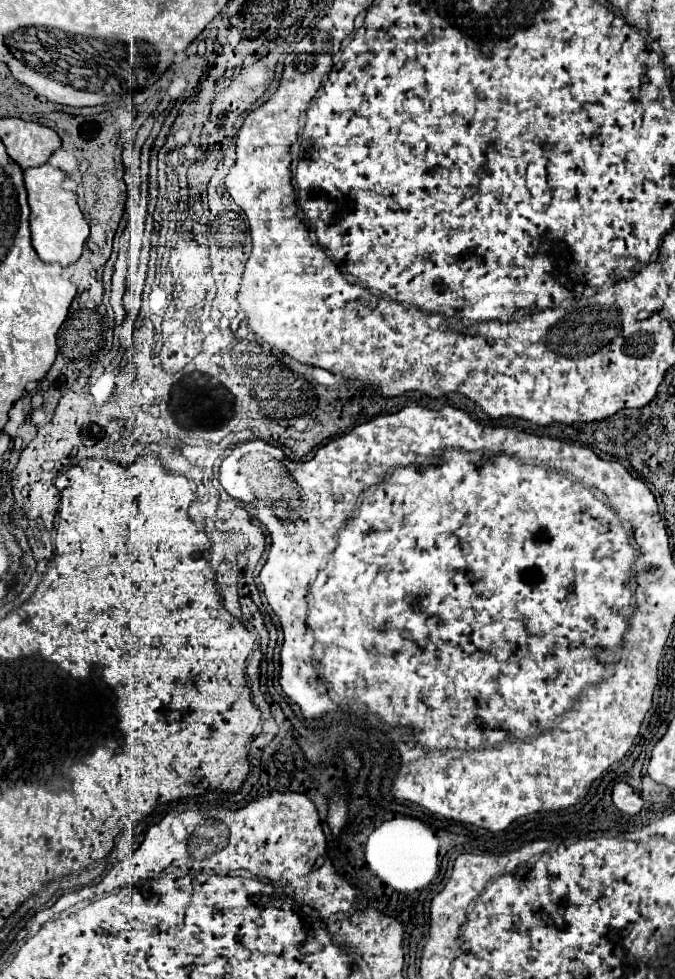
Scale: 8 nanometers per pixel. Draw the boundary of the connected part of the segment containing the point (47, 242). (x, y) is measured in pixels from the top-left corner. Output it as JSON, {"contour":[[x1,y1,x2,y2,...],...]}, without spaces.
{"contour":[[42,164,36,168,24,170,24,182,28,190,28,204,30,204,30,232,32,232,32,246,44,262,58,262,68,266,70,262,78,260,84,248,84,242,90,234,88,222,78,208,78,196,62,188,66,174,52,164]]}

